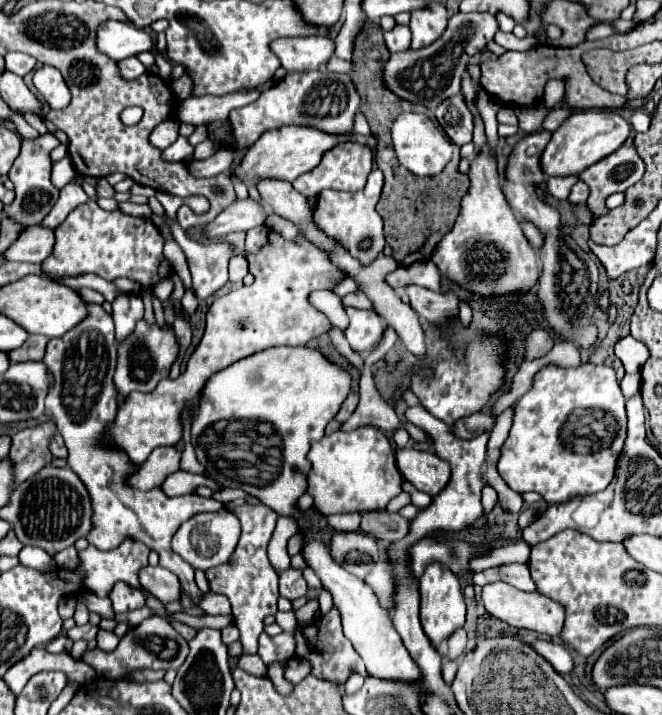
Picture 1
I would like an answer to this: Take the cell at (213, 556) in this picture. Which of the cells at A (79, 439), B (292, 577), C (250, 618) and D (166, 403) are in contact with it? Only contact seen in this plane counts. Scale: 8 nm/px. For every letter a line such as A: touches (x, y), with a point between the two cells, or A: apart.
A: touches (178, 529)
B: apart
C: touches (235, 544)
D: apart

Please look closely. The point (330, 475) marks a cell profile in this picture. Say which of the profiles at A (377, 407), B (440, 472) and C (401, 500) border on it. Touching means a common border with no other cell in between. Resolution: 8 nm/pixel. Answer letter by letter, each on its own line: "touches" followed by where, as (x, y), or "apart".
A: touches (364, 425)
B: touches (397, 466)
C: touches (391, 499)

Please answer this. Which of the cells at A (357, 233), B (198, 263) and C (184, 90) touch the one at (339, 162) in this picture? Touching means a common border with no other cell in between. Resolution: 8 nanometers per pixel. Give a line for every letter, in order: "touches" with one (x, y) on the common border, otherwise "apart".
A: touches (347, 191)
B: apart
C: apart

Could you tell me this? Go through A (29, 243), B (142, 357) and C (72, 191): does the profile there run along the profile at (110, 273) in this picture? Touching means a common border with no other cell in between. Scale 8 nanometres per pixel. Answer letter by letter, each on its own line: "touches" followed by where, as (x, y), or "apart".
A: touches (52, 249)
B: apart
C: touches (69, 212)

